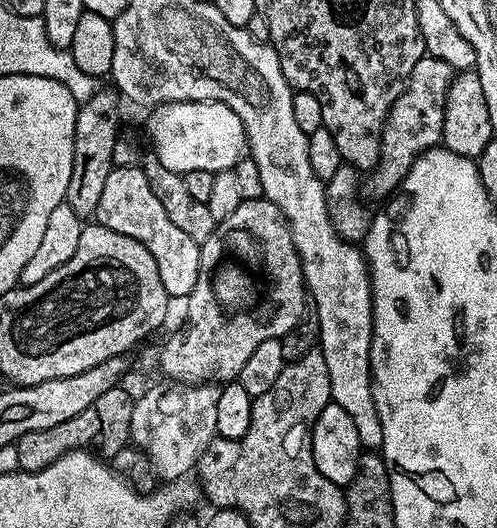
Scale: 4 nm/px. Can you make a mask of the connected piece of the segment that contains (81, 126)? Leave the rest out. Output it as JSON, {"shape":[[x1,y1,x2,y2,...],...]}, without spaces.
{"shape":[[97,89,90,100,79,103,74,124,74,168,70,172,70,188,66,188,66,200,70,208,81,220,93,217,98,208,98,200,102,200,102,188,106,185,106,176,114,168,112,157,114,146,120,131,120,102,115,89]]}

